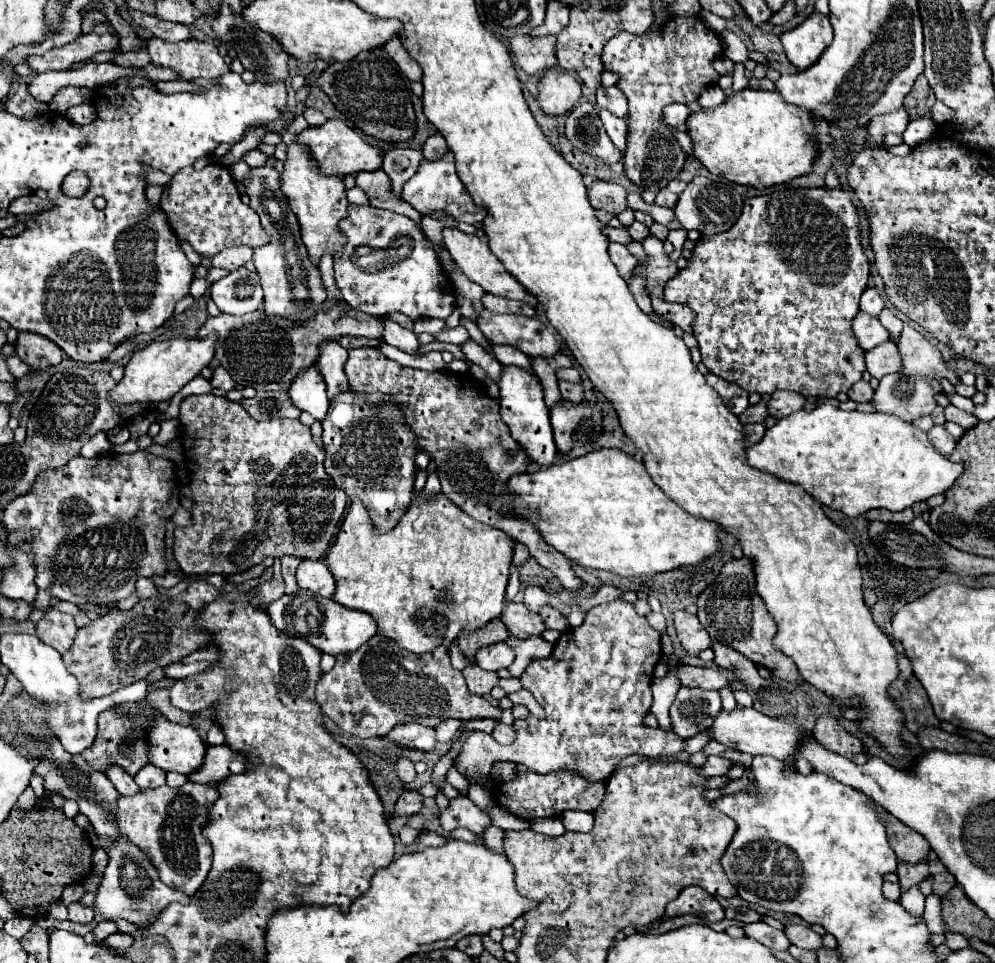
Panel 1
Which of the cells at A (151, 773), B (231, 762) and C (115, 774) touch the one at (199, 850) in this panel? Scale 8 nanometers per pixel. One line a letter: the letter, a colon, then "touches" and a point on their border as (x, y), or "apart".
A: touches (153, 788)
B: touches (201, 783)
C: touches (132, 794)

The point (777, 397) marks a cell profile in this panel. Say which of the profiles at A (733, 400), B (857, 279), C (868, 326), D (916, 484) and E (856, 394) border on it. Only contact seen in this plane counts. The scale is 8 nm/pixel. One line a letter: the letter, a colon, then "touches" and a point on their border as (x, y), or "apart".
A: apart
B: touches (789, 390)
C: apart
D: touches (790, 414)
E: apart

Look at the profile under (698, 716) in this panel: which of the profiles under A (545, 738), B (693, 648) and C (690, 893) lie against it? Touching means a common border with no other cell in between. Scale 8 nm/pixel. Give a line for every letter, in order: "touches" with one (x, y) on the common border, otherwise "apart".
A: touches (678, 736)
B: apart
C: apart

